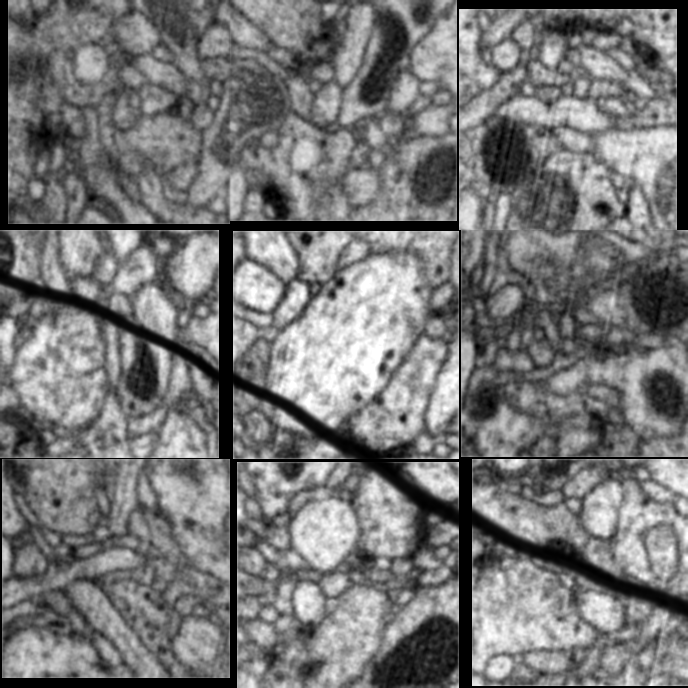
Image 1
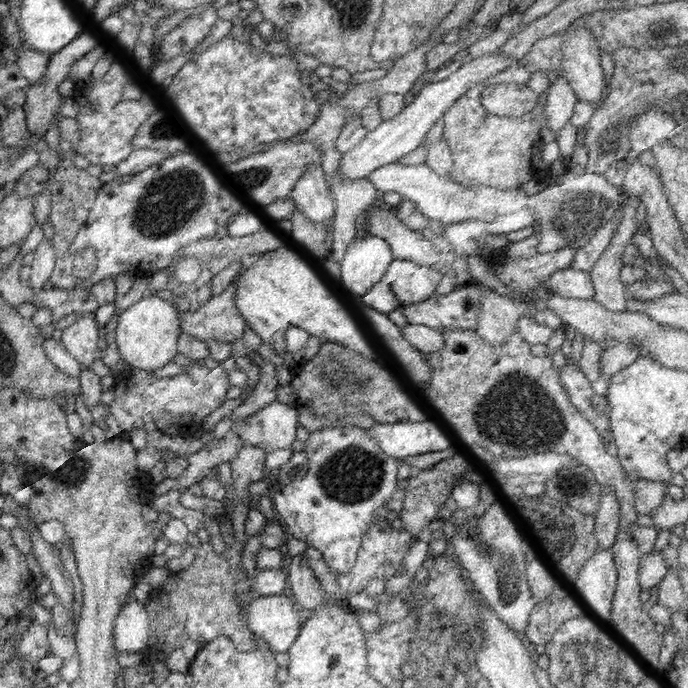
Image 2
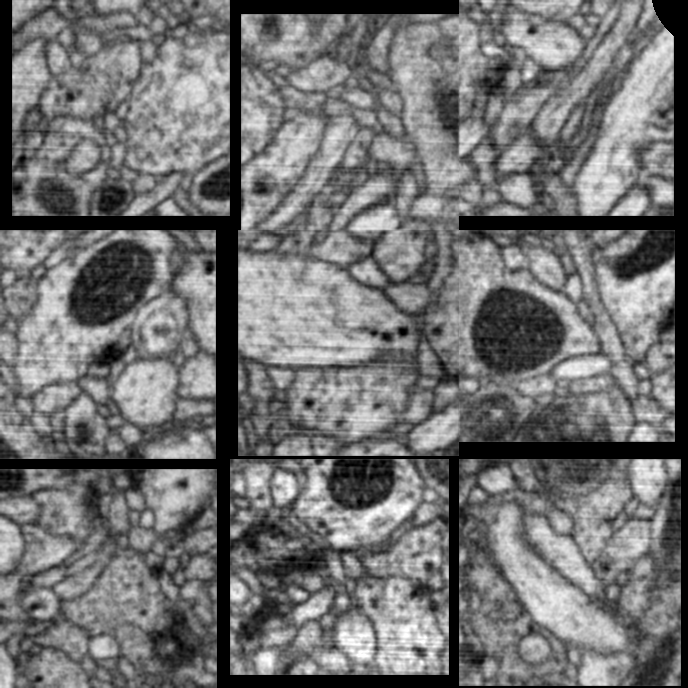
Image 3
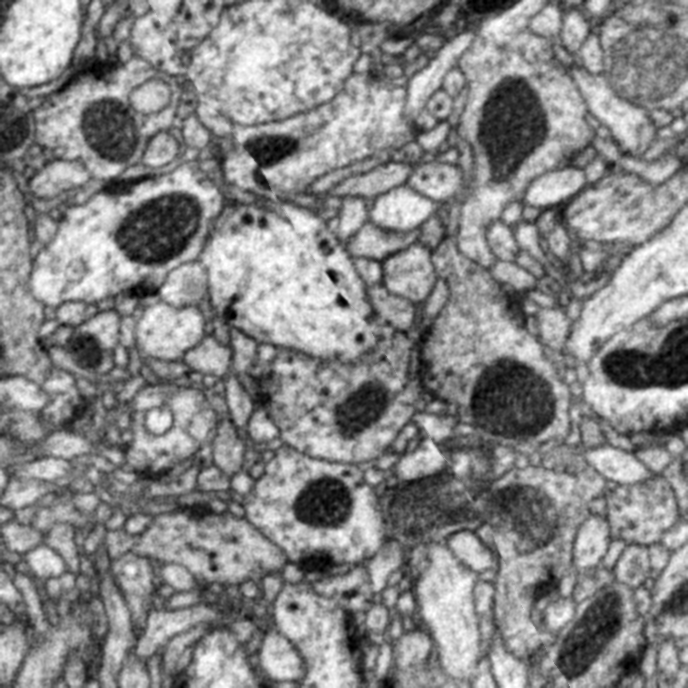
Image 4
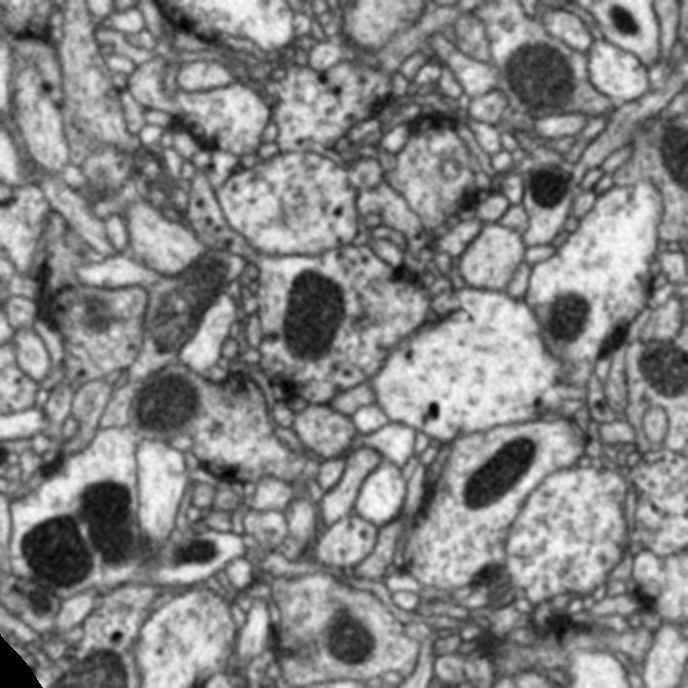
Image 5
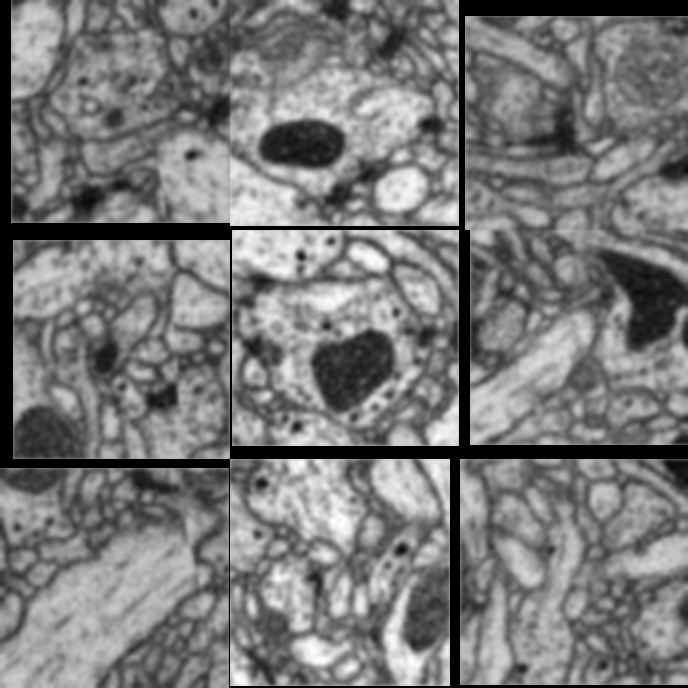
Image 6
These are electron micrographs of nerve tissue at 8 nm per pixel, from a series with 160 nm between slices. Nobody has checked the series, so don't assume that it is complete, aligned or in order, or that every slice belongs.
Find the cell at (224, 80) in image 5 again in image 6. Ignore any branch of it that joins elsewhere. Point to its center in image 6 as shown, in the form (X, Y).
(310, 650)

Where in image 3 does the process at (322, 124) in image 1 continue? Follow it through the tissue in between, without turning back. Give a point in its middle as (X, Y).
(518, 189)

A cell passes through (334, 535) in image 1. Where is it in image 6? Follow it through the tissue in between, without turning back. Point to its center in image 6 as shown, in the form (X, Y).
(186, 303)

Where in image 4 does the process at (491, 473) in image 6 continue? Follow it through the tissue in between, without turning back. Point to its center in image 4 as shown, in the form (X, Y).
(530, 518)

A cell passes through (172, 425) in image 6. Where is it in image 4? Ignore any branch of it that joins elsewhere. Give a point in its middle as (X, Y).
(194, 424)

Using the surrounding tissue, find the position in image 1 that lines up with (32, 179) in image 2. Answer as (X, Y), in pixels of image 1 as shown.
(138, 610)

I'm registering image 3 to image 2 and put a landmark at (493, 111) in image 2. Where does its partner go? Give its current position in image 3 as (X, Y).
(436, 63)

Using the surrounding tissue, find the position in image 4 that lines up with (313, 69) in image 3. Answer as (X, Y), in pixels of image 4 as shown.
(394, 47)

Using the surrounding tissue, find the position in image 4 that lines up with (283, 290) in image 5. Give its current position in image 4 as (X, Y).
(367, 446)

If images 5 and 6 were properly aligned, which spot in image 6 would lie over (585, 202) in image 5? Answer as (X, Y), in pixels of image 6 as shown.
(79, 323)

